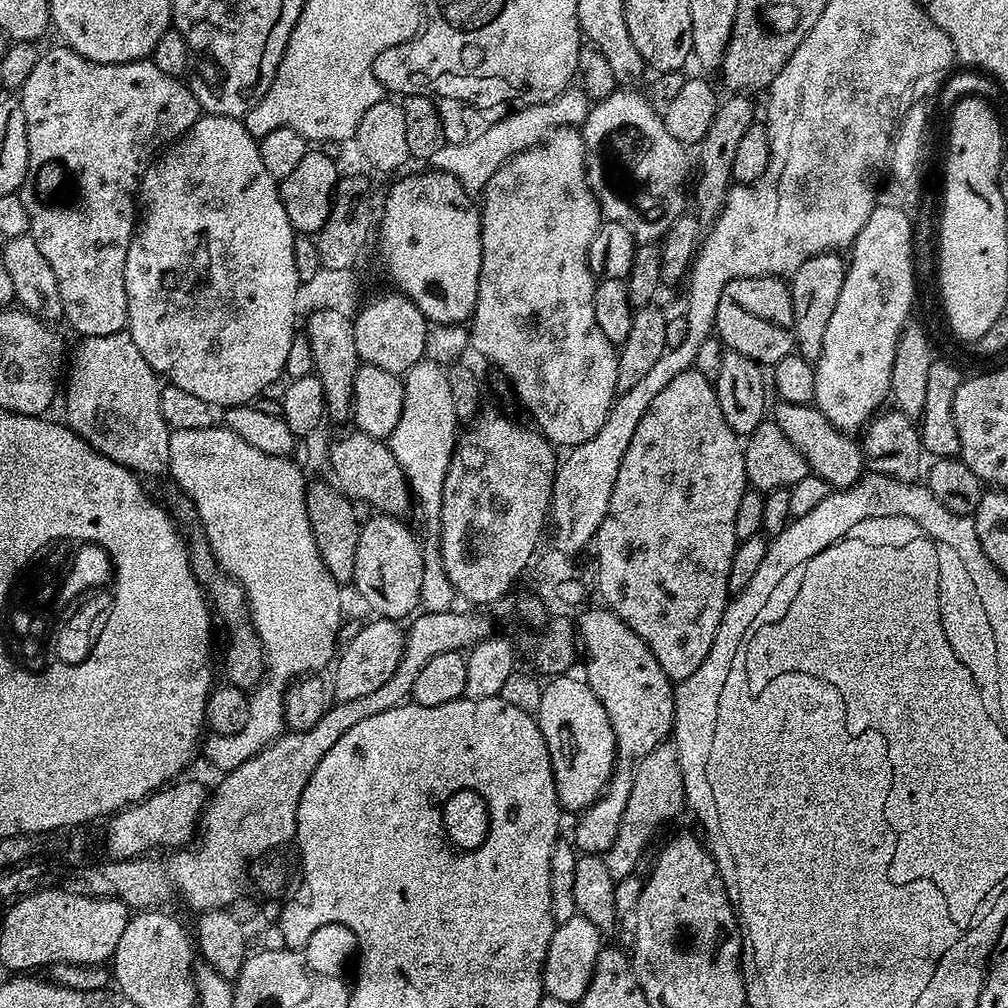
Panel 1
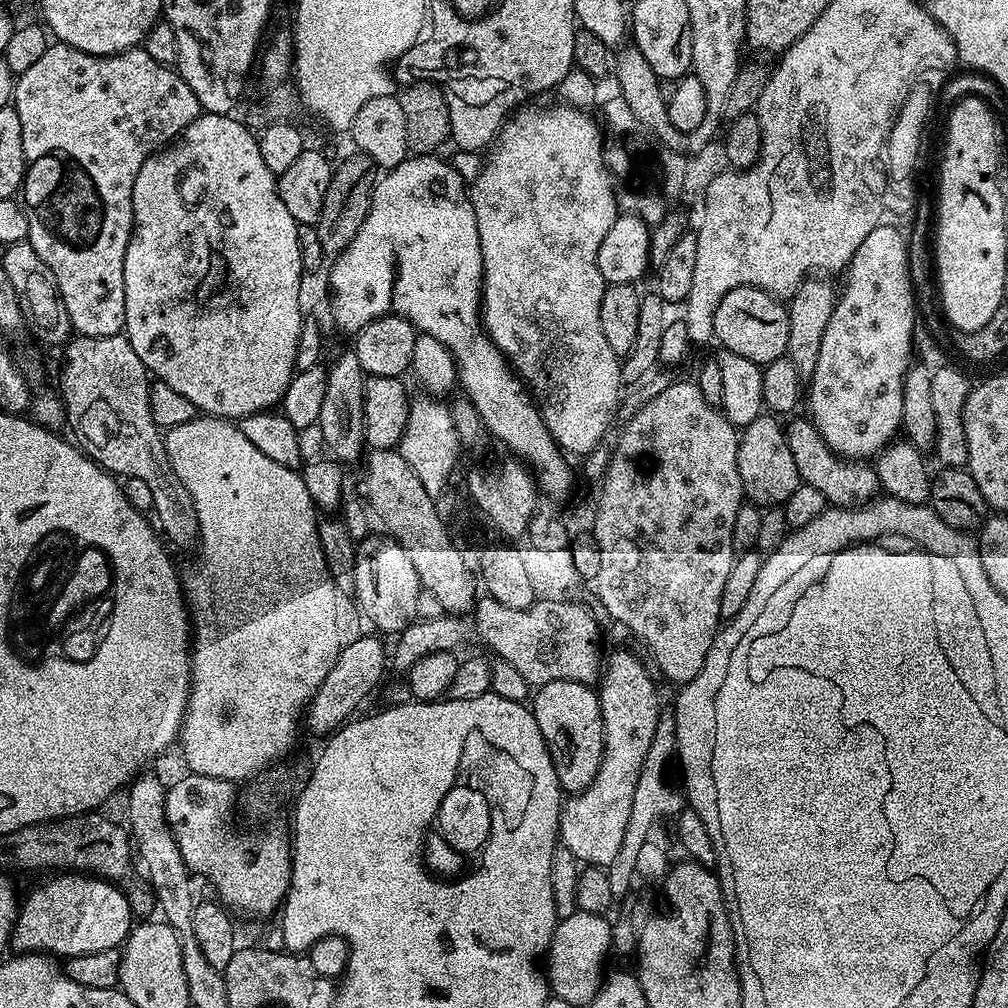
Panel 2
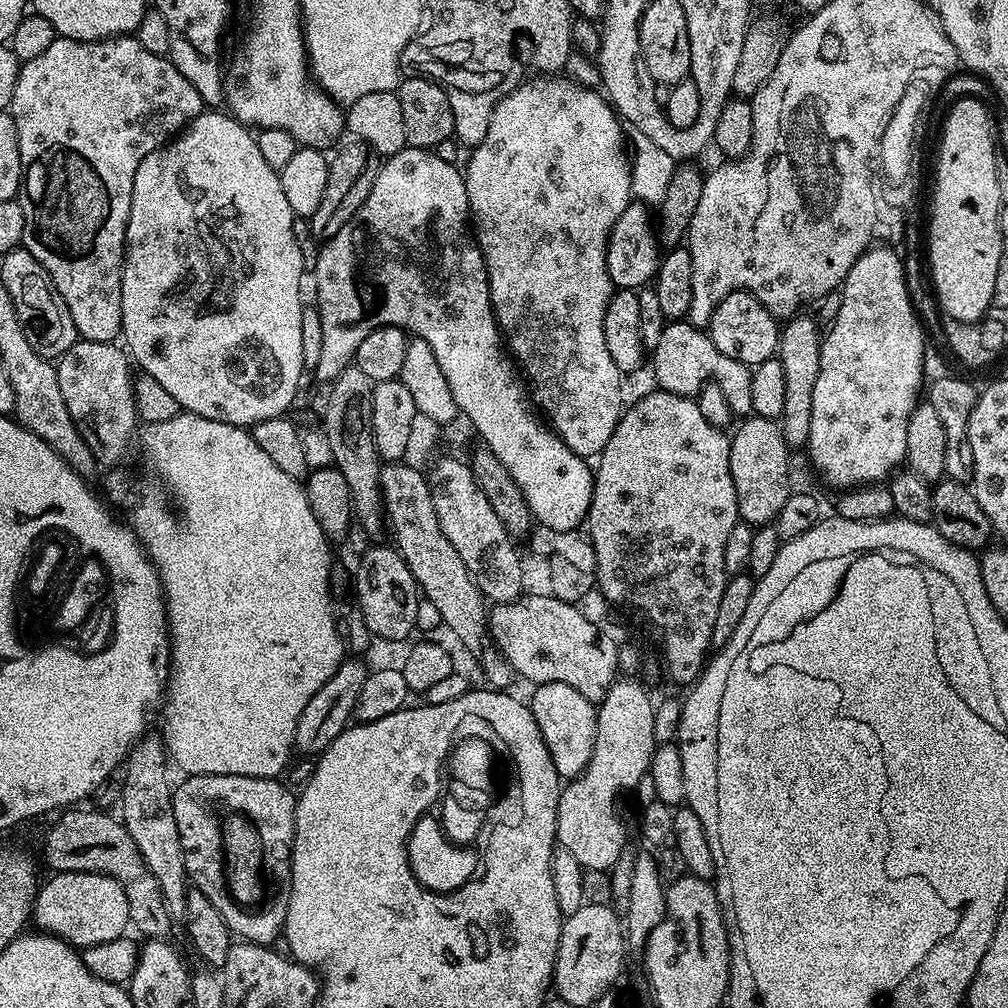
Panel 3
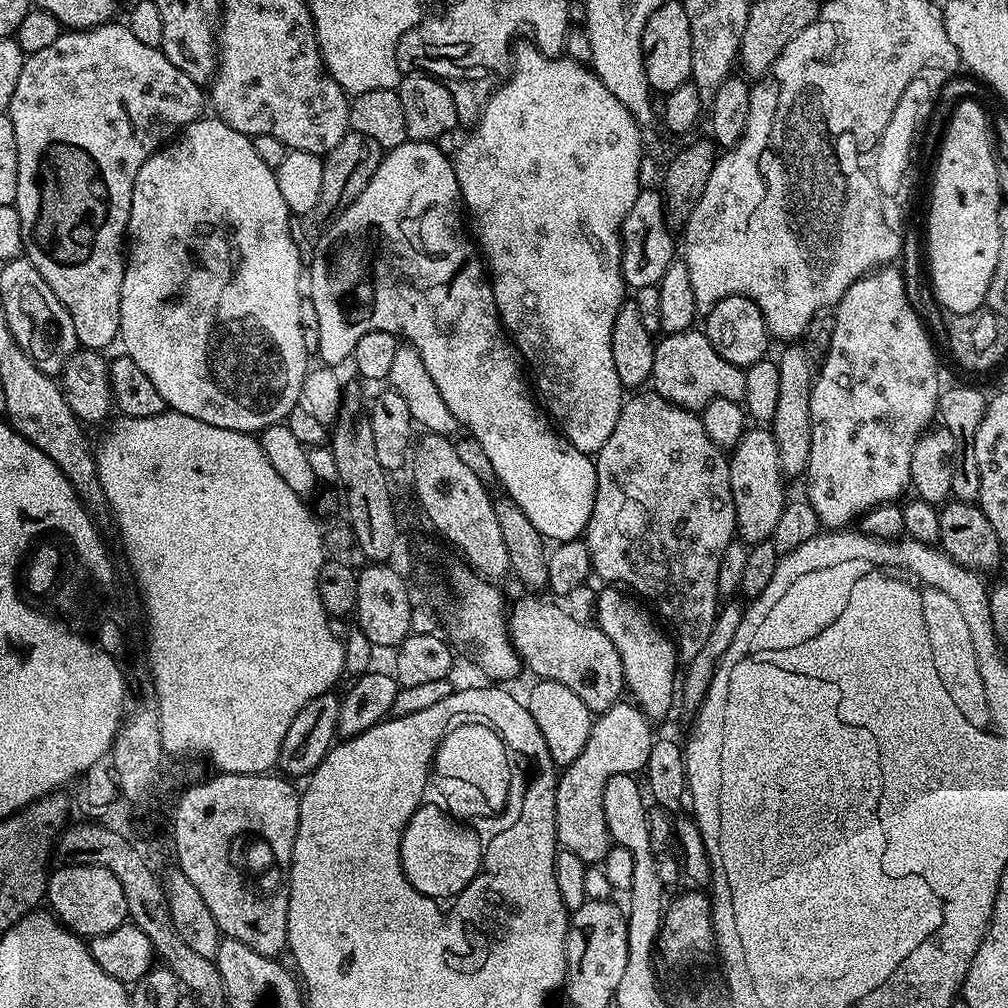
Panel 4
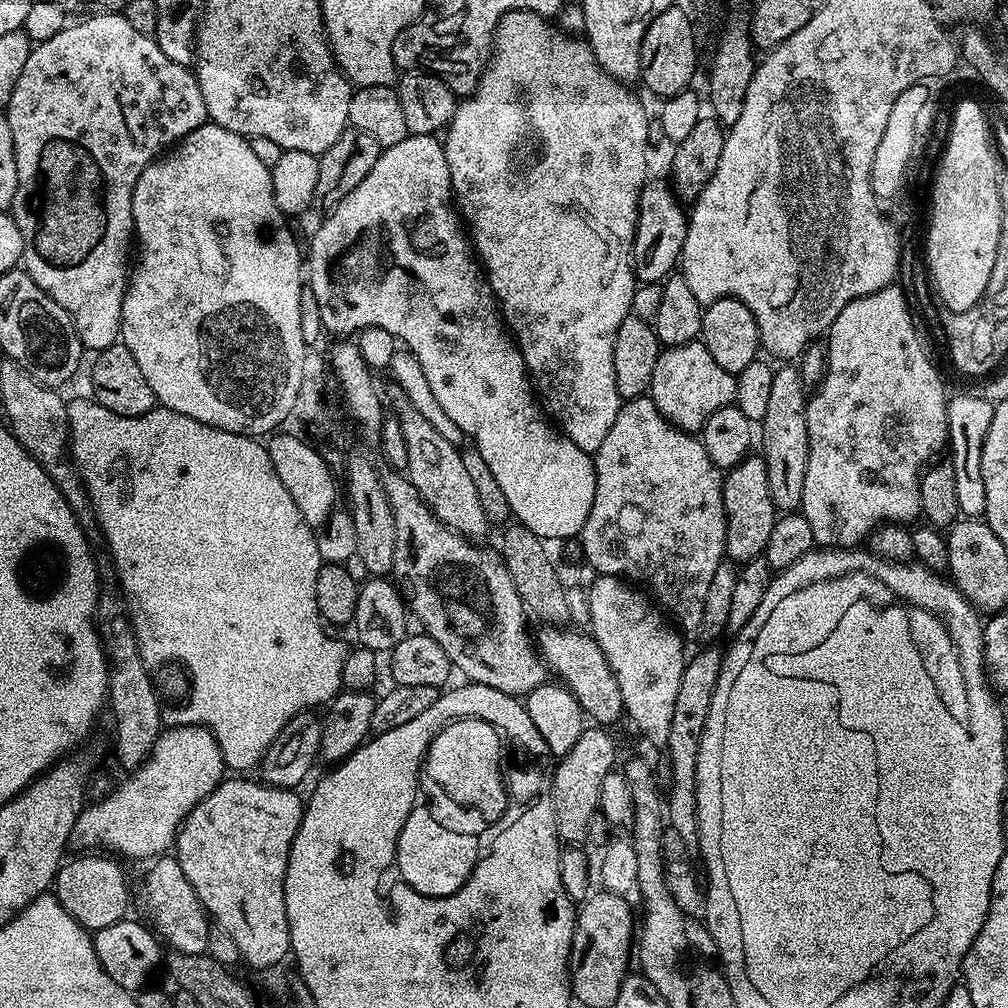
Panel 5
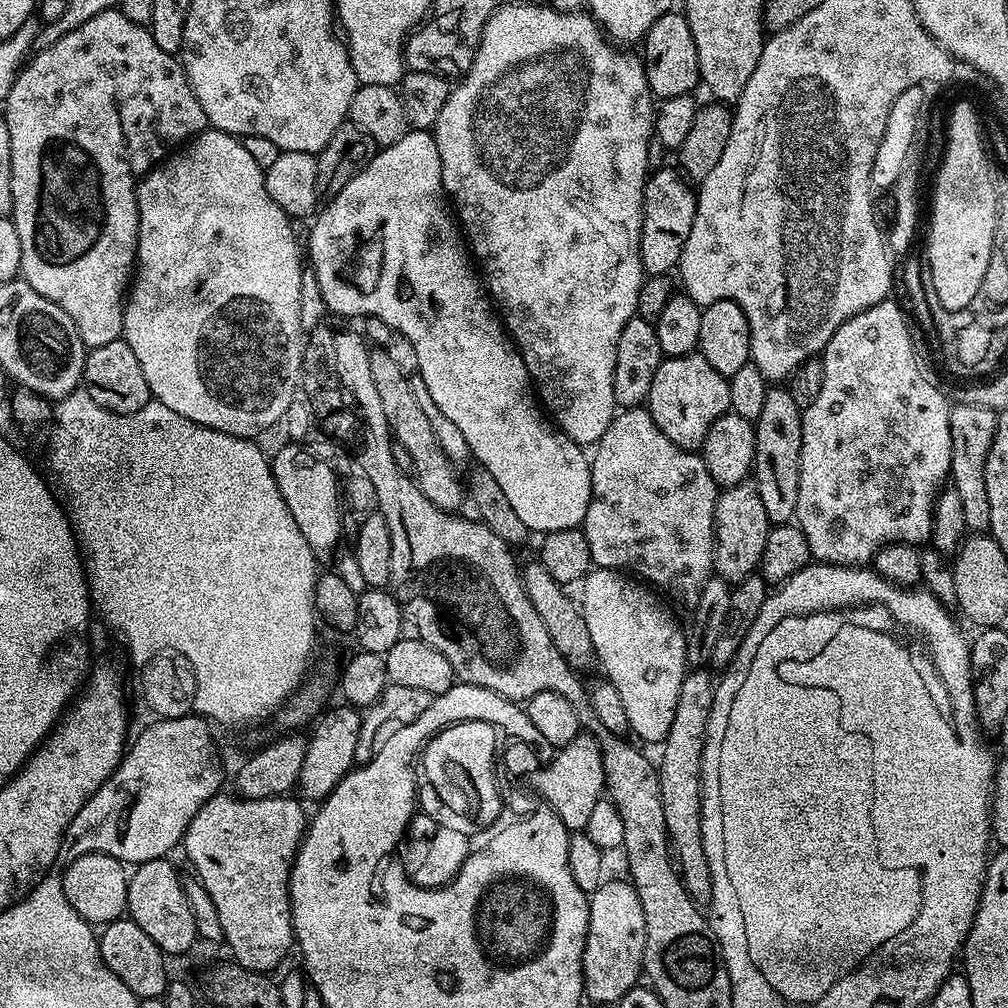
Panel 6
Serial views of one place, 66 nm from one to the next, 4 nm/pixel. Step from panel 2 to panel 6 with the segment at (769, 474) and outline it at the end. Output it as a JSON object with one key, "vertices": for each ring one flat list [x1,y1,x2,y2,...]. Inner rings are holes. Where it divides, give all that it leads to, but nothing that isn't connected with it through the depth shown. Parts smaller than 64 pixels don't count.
{"vertices":[[745,482,742,484,735,484,729,488,723,489,716,497,716,509,714,510,714,526,716,527,716,545,712,551,712,566,715,575,719,576,721,580,728,581,729,585,737,584,742,578,753,575,759,569,760,559,762,558,762,550,766,550,766,538,768,537,768,529,770,527,768,519,766,518,766,510,762,507,762,498,758,498,758,490,755,483]]}

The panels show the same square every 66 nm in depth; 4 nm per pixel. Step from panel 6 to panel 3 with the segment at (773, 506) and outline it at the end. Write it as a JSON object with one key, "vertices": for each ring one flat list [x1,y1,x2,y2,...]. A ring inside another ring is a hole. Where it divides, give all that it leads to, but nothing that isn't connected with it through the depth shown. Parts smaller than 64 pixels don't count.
{"vertices":[[797,314,787,321,780,329,780,347,778,358,782,362,782,370,786,370,786,406,782,406,782,415,779,418,779,425,784,429,784,441,793,449,803,449,808,443,810,434,810,410,814,402,814,382,818,382,818,370,822,363,820,351,821,333,816,333,816,320,812,316]]}

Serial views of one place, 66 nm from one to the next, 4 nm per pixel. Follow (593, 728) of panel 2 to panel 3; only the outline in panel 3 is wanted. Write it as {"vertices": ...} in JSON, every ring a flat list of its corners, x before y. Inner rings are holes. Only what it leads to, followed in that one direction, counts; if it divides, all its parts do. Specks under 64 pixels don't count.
{"vertices":[[566,682,537,684,531,691,530,707,534,722,538,722,538,730,542,730,546,750,550,750,550,758,554,758,558,774,561,778,578,775,590,762,590,754,594,750,597,705,582,698,582,694,578,694,578,690,573,690,571,686,566,686]]}

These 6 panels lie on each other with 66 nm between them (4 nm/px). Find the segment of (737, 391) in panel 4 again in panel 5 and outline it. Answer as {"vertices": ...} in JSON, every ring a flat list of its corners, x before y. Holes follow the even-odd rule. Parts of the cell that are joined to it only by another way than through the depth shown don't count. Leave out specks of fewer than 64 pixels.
{"vertices":[[695,339,682,346,664,348,661,351,658,362,654,362,654,378,650,395,654,406,658,406,660,413,673,426,681,428,684,432,696,434,703,429,706,418,710,418,710,414,714,414,714,410,735,401,736,377,733,373,722,370,722,366,718,366,718,361,710,355,710,350,706,350,706,346,699,339]]}

